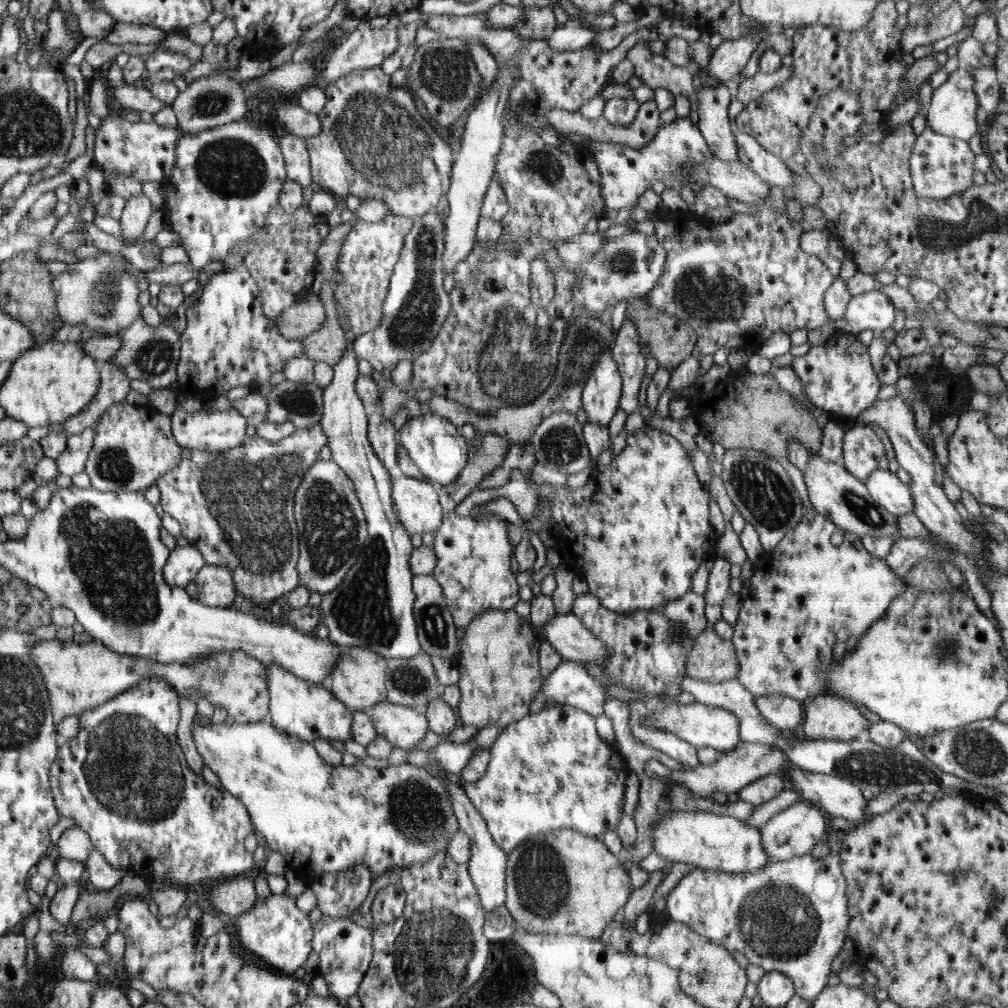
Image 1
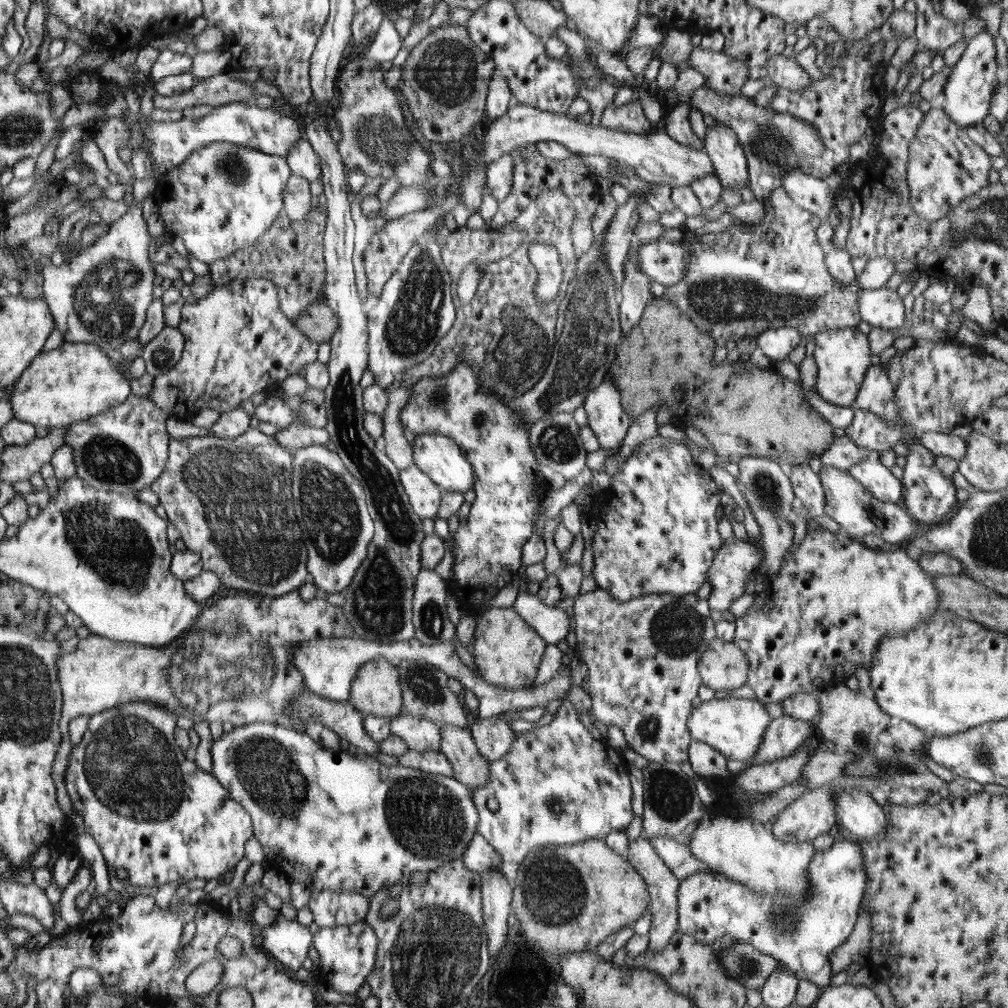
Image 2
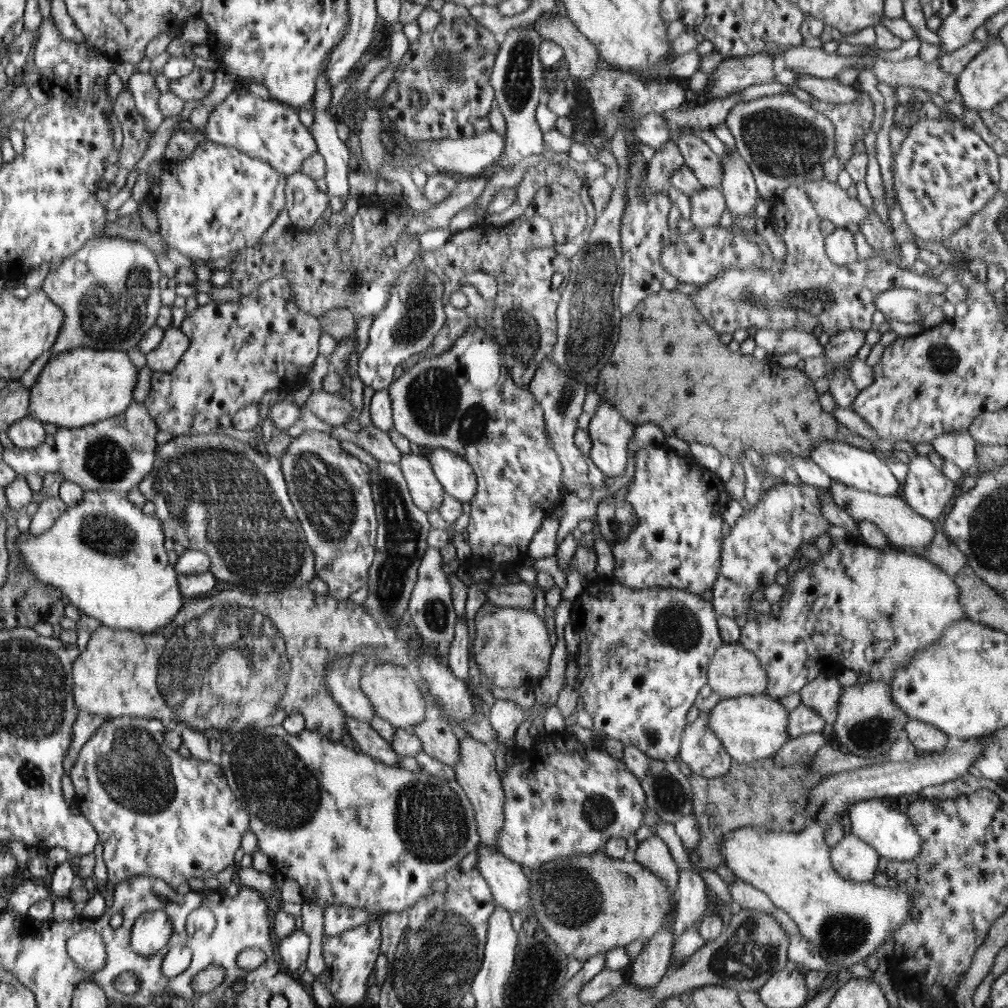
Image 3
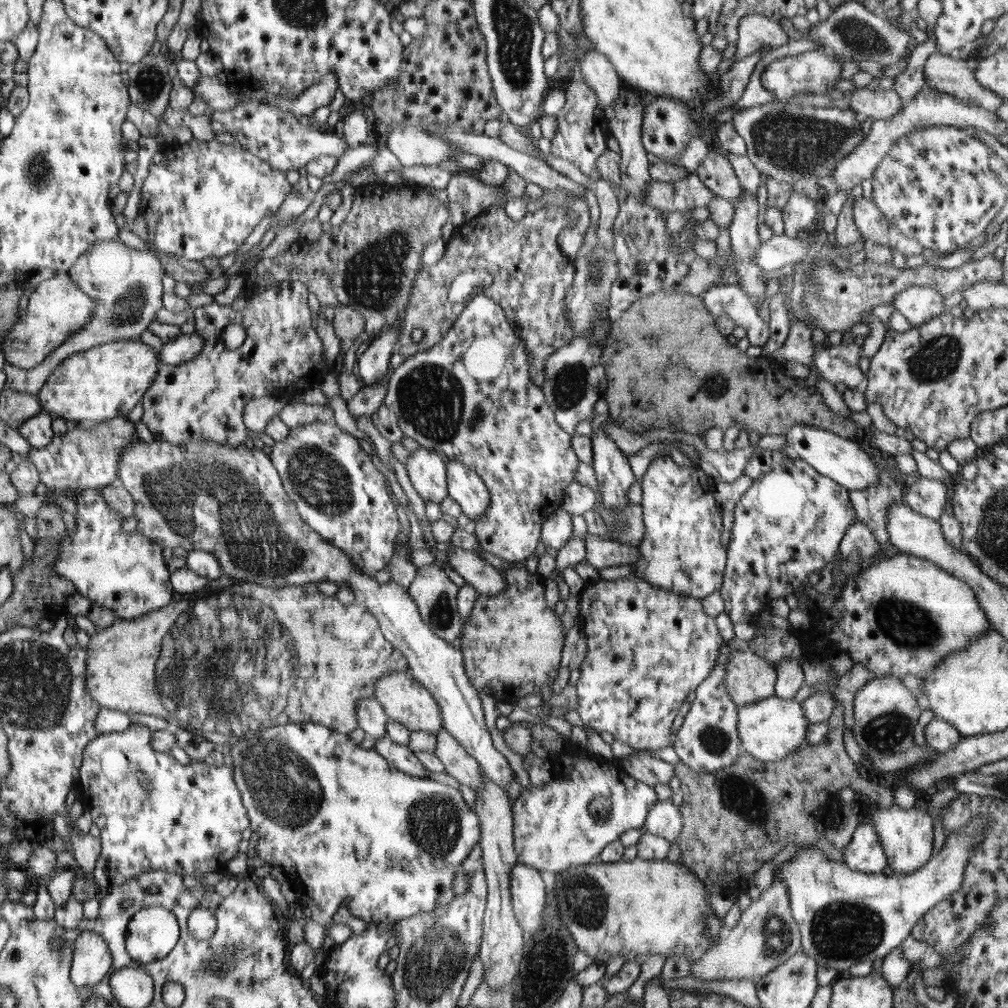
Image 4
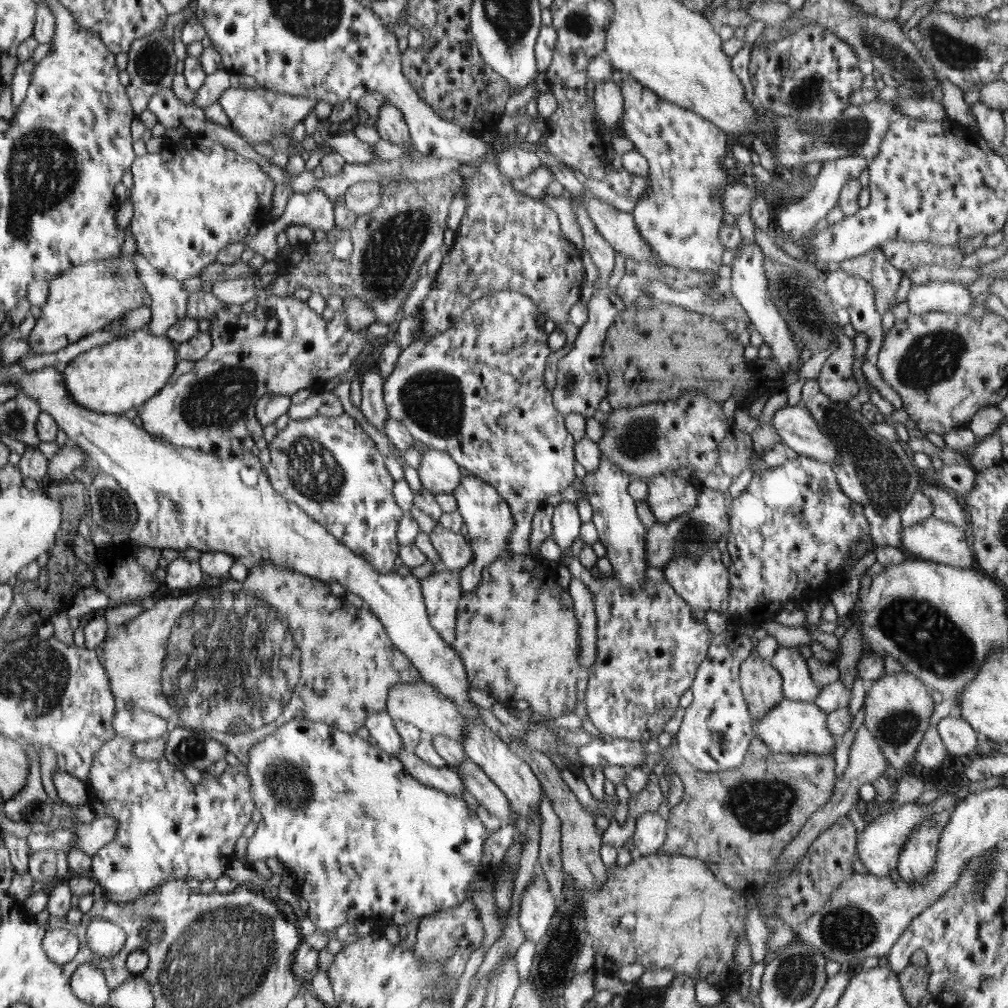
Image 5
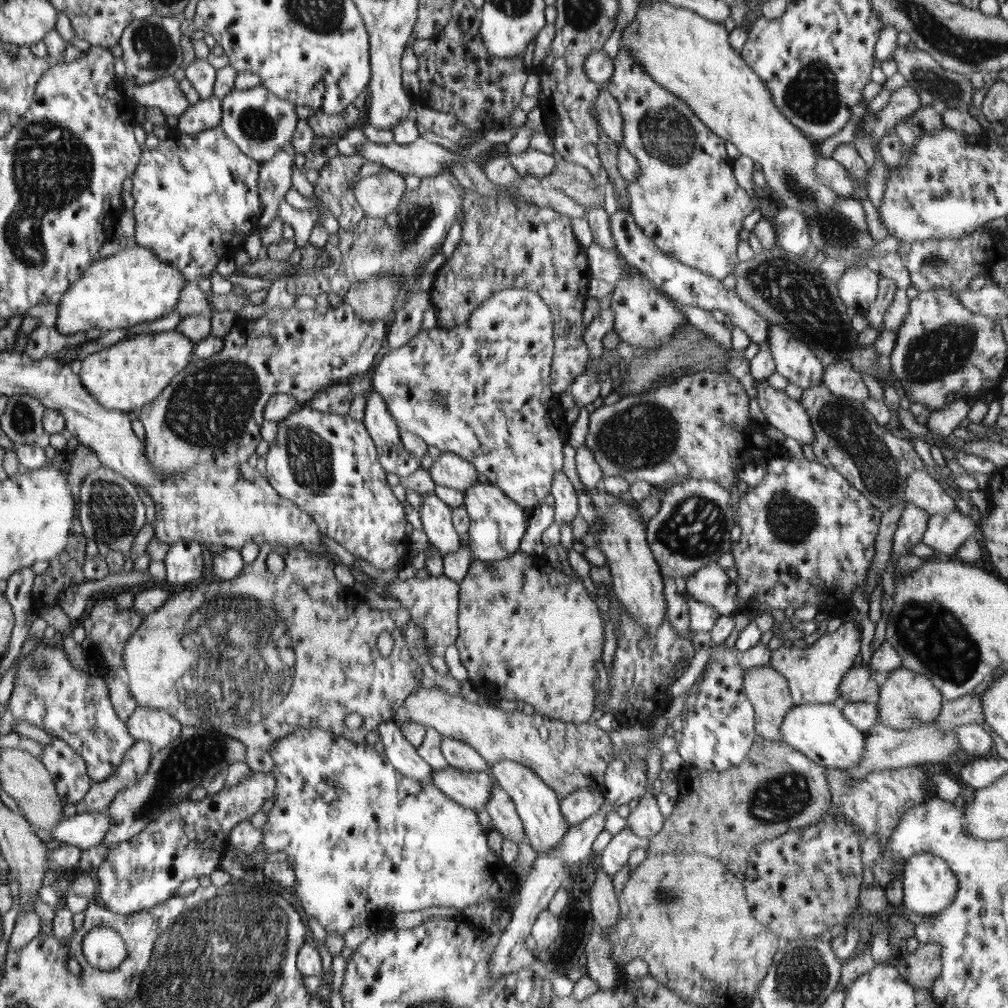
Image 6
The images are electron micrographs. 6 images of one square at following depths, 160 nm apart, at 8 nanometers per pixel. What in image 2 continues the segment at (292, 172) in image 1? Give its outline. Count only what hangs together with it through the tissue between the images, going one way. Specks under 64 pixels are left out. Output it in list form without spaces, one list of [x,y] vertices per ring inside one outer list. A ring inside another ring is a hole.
[[[300,139],[287,151],[287,161],[294,175],[300,175],[308,182],[321,178],[321,157],[308,139]]]

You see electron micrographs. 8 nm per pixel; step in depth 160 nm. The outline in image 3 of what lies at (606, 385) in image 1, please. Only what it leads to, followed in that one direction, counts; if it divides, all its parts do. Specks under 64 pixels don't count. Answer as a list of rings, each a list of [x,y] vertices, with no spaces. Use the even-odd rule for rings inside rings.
[[[601,399],[601,405],[596,409],[596,412],[591,415],[591,421],[587,431],[591,438],[591,454],[590,458],[595,462],[597,468],[610,480],[617,484],[624,482],[631,472],[628,444],[634,438],[634,434],[638,433],[630,422],[616,410],[606,400]]]

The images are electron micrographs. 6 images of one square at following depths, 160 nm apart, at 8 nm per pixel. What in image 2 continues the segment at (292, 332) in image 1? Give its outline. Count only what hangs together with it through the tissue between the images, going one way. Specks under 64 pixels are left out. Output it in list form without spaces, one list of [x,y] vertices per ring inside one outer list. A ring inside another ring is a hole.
[[[311,304],[303,314],[294,318],[296,328],[314,342],[329,342],[338,330],[338,315],[326,304]]]

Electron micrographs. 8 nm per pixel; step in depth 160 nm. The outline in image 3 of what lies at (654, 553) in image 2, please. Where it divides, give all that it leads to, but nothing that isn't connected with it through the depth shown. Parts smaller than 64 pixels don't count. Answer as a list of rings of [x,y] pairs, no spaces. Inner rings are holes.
[[[648,444],[642,446],[642,449],[636,452],[636,465],[634,466],[634,471],[631,473],[634,476],[630,478],[630,489],[628,489],[628,494],[626,494],[626,500],[632,504],[635,510],[638,526],[636,526],[636,529],[632,530],[626,540],[610,544],[614,557],[614,574],[612,575],[612,580],[621,582],[624,586],[629,586],[630,589],[642,590],[664,587],[667,589],[685,590],[702,596],[702,593],[706,590],[713,588],[713,584],[717,579],[717,574],[720,572],[721,548],[723,543],[722,513],[726,510],[726,505],[730,501],[725,483],[720,480],[716,473],[703,469],[686,453],[678,452],[667,445]]]

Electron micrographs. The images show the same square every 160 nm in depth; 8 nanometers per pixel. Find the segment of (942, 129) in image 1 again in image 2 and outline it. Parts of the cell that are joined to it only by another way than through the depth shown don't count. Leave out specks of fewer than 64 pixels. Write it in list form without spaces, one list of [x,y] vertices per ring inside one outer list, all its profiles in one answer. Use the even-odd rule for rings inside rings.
[[[987,31],[981,32],[968,41],[966,50],[953,65],[952,72],[943,88],[946,96],[944,111],[952,122],[967,128],[982,122],[989,113],[993,92],[998,86],[998,63],[996,63],[996,44],[994,38]]]

